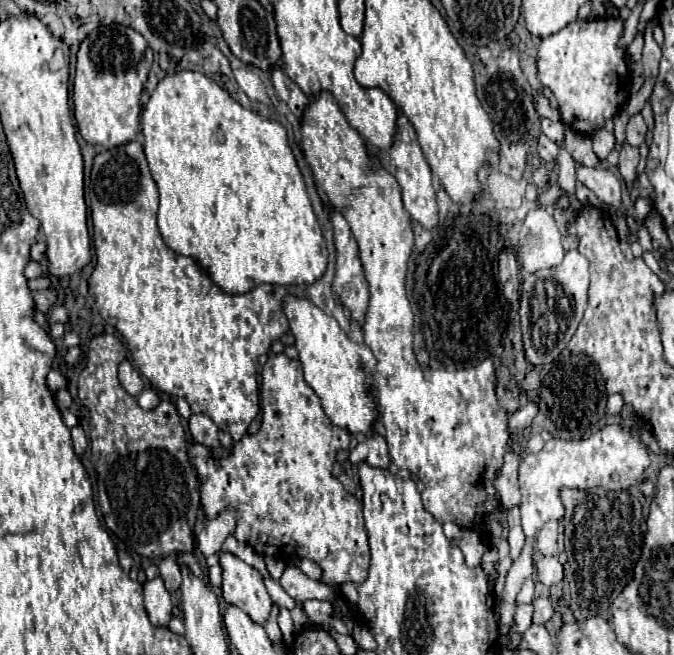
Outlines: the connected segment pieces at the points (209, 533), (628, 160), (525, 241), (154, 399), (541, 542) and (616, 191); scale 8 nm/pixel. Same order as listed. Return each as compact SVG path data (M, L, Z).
M223 510L215 520L205 522L205 528L197 536L197 548L203 556L217 554L221 550L223 540L233 534L235 530L235 516L231 510Z
M625 142L621 146L621 152L619 152L619 174L625 180L627 190L633 186L633 182L637 178L637 164L639 164L639 161L639 150Z
M545 208L529 210L521 234L519 234L519 264L527 272L553 268L565 256L561 246L561 234L553 216Z
M145 388L145 390L139 394L137 402L139 402L139 406L141 406L143 410L153 410L153 408L161 402L161 398L155 394L153 388Z
M551 520L547 522L541 532L537 534L537 548L545 556L555 556L557 554L557 522Z
M575 166L575 174L577 180L581 184L585 184L589 190L593 190L597 194L599 200L603 200L605 204L613 204L615 210L619 210L621 206L621 182L617 180L617 176L605 168L591 168L591 166Z

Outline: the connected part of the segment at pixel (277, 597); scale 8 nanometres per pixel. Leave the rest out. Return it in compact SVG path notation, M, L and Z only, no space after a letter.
M267 578L265 580L265 586L267 586L267 592L269 592L269 596L271 596L271 600L275 602L275 604L279 604L281 608L287 608L287 610L293 610L295 606L297 606L297 602L273 580L273 578Z

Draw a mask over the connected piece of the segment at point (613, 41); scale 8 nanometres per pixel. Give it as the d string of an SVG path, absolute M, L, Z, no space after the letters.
M621 18L603 20L575 20L557 34L541 40L537 48L537 72L545 88L549 88L557 102L563 124L575 132L591 134L605 126L625 104L631 88L625 50L617 46L623 32Z

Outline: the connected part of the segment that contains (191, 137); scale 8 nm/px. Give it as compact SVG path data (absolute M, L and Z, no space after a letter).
M181 70L181 72L165 76L157 84L157 88L151 92L149 102L145 104L145 110L141 110L141 130L143 130L143 136L145 136L143 148L145 148L147 162L149 162L149 170L151 170L151 176L155 180L155 184L157 184L157 190L159 190L157 224L159 224L159 232L161 232L165 244L171 250L175 250L177 254L195 258L201 264L203 270L209 270L211 280L229 294L249 292L251 288L255 288L255 286L259 286L263 282L283 284L283 286L287 286L287 284L297 284L297 286L299 284L313 284L317 278L323 276L325 266L327 266L325 240L323 240L321 228L317 224L317 218L313 214L311 202L307 198L303 176L301 176L301 172L297 168L297 162L293 158L293 152L291 152L291 148L287 144L285 128L279 122L265 120L257 112L243 108L217 82L203 76L201 72Z

